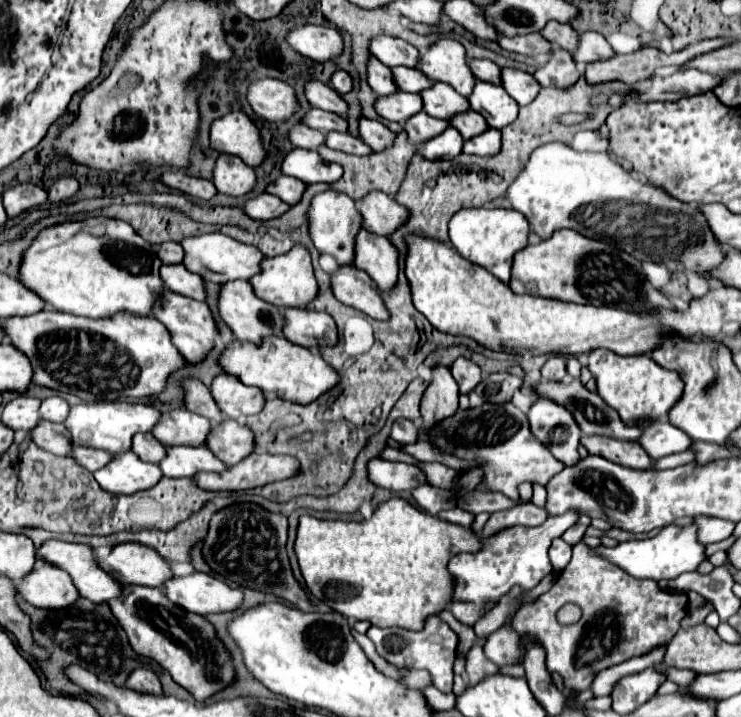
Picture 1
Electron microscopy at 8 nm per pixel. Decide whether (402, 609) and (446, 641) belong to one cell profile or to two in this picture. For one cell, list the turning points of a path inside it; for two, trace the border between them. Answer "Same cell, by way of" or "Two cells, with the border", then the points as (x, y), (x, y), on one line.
Two cells, with the border (382, 628), (400, 627), (407, 628), (409, 631), (419, 631), (419, 629), (423, 629), (423, 625), (427, 624), (428, 618), (438, 615)

